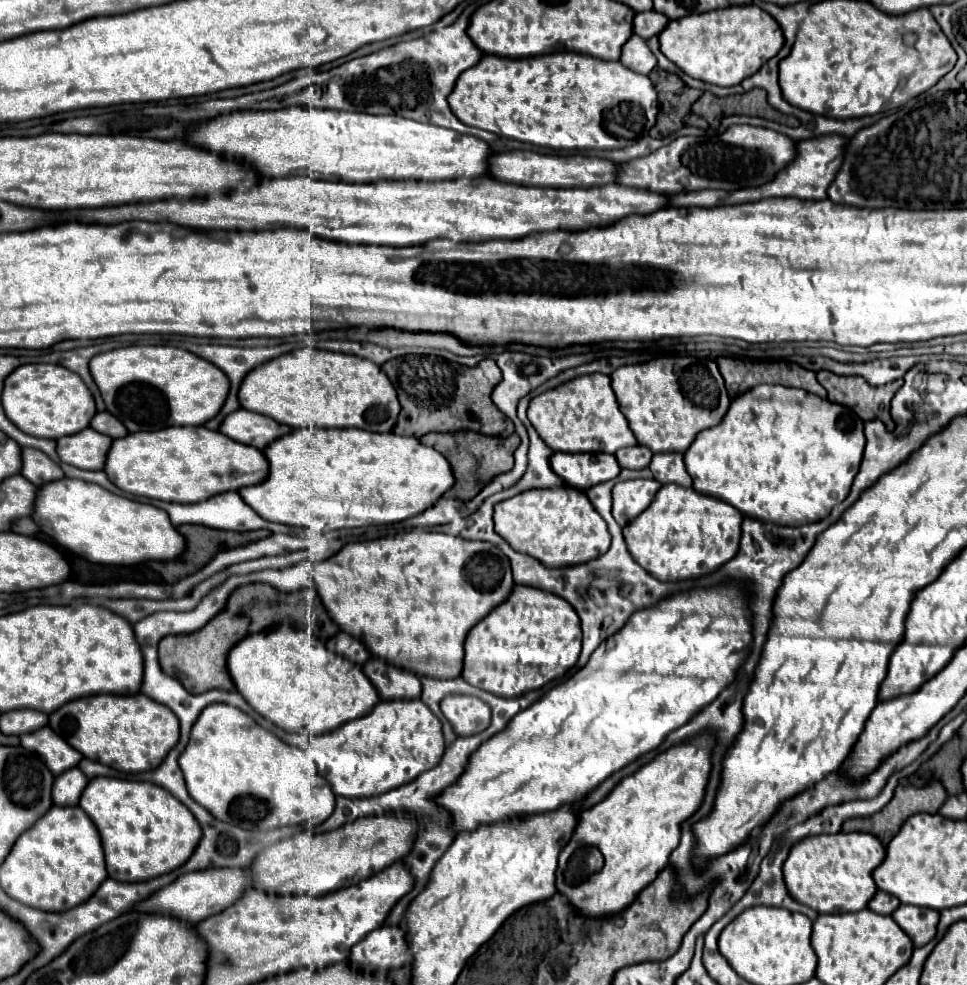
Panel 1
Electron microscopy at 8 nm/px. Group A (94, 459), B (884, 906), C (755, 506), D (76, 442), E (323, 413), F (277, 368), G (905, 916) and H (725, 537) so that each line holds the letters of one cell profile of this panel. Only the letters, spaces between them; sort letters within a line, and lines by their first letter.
A D
B
C
E F
G
H

